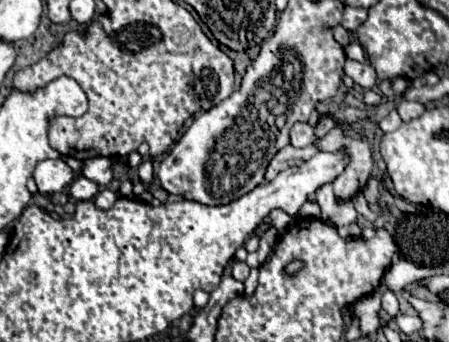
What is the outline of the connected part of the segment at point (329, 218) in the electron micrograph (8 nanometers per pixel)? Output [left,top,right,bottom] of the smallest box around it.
[316,184,358,227]

